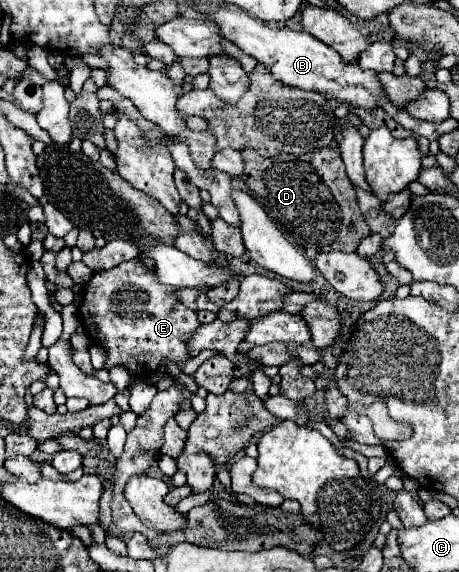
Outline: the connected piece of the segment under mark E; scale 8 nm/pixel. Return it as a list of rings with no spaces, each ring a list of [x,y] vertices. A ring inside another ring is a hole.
[[[140,258],[122,262],[112,270],[94,272],[88,286],[84,288],[84,302],[80,306],[80,320],[84,324],[86,334],[90,334],[92,342],[106,350],[104,370],[112,370],[116,366],[126,368],[132,376],[144,376],[158,370],[162,360],[186,362],[190,358],[188,338],[200,326],[194,310],[188,310],[174,294],[174,288],[164,286],[154,276],[154,270],[146,268]]]

